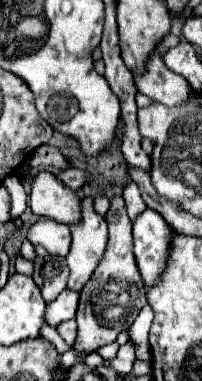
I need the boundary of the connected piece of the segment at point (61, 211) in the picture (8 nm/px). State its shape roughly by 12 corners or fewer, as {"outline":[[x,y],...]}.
{"outline":[[41,172],[31,188],[33,214],[73,226],[81,198]]}

